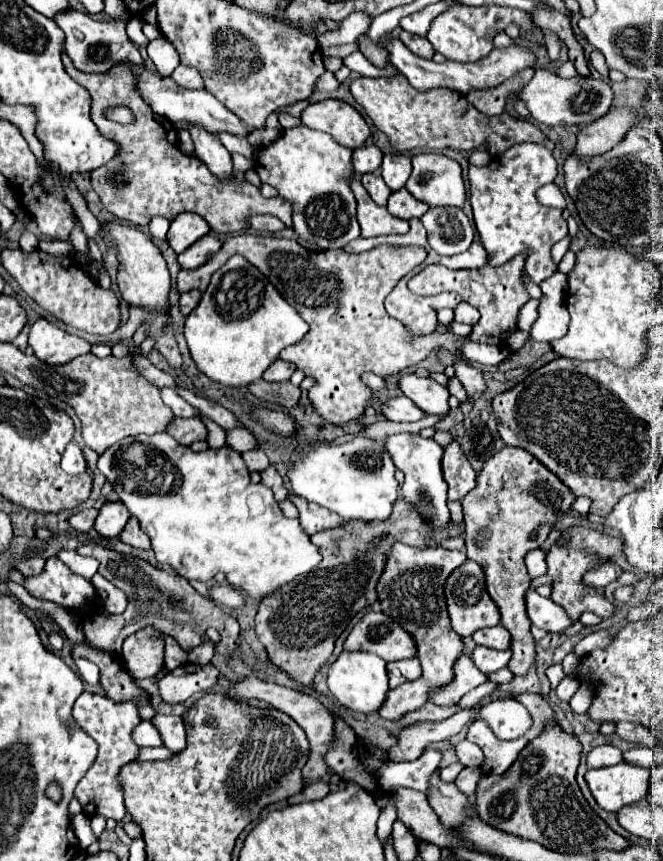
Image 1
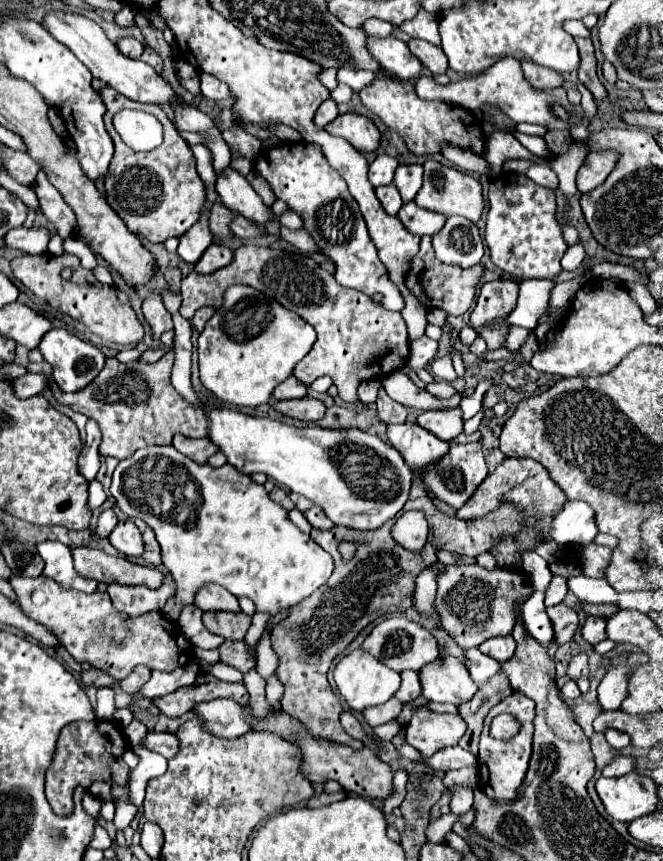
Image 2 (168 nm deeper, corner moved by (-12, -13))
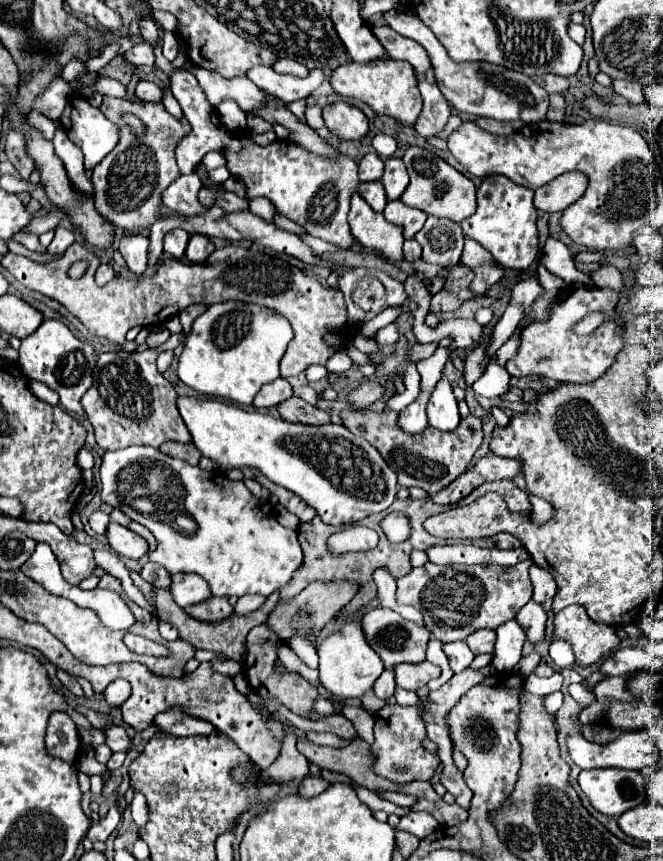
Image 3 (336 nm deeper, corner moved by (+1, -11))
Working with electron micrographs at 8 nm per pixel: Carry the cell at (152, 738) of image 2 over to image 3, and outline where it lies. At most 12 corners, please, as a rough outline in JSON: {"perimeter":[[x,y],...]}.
{"perimeter":[[111,725],[105,733],[111,751],[131,751],[133,741],[123,727]]}

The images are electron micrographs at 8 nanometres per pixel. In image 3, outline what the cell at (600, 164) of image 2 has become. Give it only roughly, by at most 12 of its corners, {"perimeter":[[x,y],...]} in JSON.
{"perimeter":[[567,171],[535,191],[535,207],[563,211],[589,185],[585,173]]}

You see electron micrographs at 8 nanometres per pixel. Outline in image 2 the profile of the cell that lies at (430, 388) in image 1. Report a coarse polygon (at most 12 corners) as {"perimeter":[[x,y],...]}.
{"perimeter":[[402,371],[386,375],[386,393],[414,409],[458,407],[462,395],[436,399]]}

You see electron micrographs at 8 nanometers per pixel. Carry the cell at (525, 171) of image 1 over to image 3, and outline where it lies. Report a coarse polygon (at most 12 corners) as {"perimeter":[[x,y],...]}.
{"perimeter":[[485,177],[461,227],[497,263],[539,259],[533,191]]}

